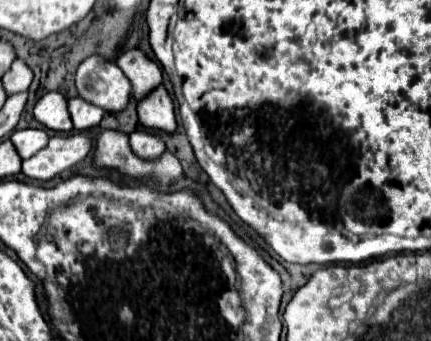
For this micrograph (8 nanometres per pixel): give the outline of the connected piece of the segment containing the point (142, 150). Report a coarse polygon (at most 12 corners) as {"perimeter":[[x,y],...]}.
{"perimeter":[[145,130],[129,136],[129,144],[143,160],[157,160],[165,152],[159,136]]}

